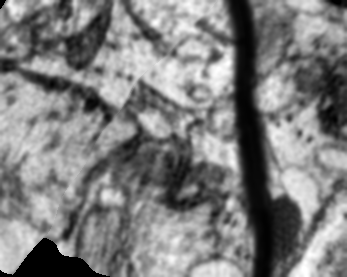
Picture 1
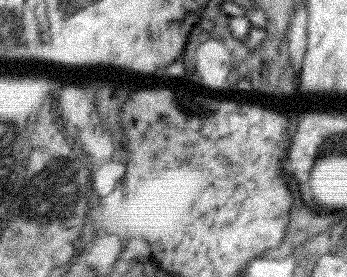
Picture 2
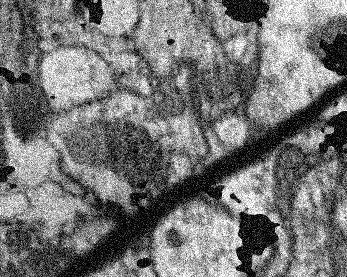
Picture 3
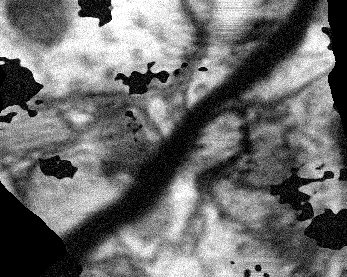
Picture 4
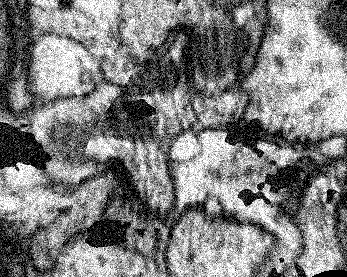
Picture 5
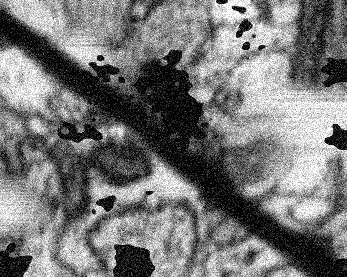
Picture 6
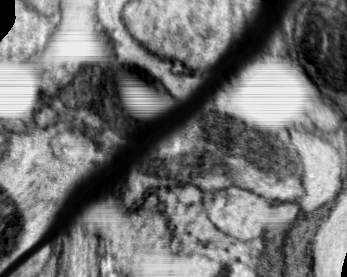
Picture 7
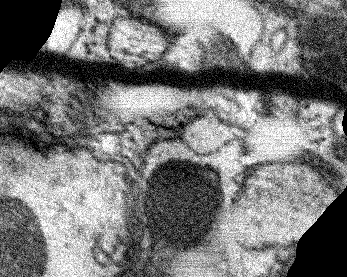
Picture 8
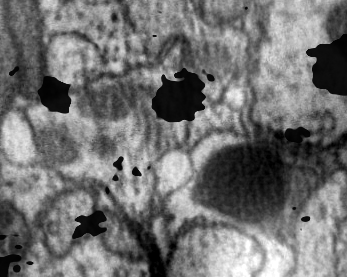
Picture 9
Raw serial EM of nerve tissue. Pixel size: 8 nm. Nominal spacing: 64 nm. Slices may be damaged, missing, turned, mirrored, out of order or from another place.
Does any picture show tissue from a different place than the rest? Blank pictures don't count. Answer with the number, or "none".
2

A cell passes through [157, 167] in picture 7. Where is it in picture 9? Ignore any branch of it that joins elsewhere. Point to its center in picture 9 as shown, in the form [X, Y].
[111, 133]

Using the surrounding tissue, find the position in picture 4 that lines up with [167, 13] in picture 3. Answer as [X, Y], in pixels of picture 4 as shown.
[57, 189]

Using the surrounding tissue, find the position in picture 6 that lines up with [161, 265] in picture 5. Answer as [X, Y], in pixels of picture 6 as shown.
[200, 258]

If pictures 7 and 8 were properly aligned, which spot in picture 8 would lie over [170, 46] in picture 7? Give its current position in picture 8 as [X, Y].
[249, 201]

